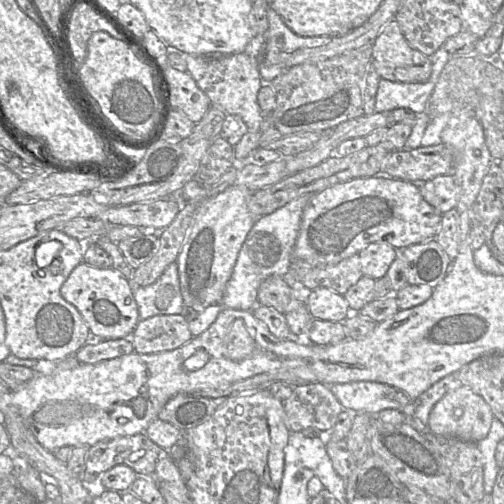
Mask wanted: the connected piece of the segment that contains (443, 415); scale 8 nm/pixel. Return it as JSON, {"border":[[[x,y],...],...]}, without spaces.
{"border":[[[461,386],[448,392],[434,405],[429,415],[428,429],[437,435],[478,443],[488,435],[493,419],[494,415],[485,400],[470,388]]]}

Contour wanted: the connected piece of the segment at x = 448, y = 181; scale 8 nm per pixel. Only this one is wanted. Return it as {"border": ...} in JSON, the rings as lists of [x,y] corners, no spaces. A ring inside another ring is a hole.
{"border":[[[453,174],[440,175],[422,183],[420,191],[423,198],[442,215],[455,210],[458,189]]]}

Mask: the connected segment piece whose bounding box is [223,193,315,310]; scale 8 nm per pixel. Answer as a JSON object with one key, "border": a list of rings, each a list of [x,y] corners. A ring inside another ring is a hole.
{"border":[[[306,193],[255,221],[242,244],[233,272],[226,284],[223,295],[224,308],[252,310],[258,303],[258,289],[262,281],[269,276],[285,276],[289,272],[303,211],[314,194]]]}

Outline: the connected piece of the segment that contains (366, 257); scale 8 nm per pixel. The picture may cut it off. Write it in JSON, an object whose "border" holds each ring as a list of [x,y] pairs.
{"border":[[[375,242],[358,255],[363,275],[377,280],[387,274],[393,261],[399,257],[399,250],[387,242]]]}

